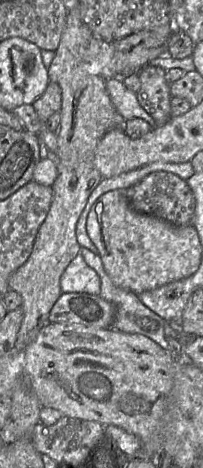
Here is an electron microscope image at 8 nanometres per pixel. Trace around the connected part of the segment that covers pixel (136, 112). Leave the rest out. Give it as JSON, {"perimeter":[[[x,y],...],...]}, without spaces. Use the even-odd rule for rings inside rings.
{"perimeter":[[[121,77],[108,78],[105,85],[113,106],[125,121],[140,118],[156,127],[154,119],[139,103],[137,93],[129,90]]]}

